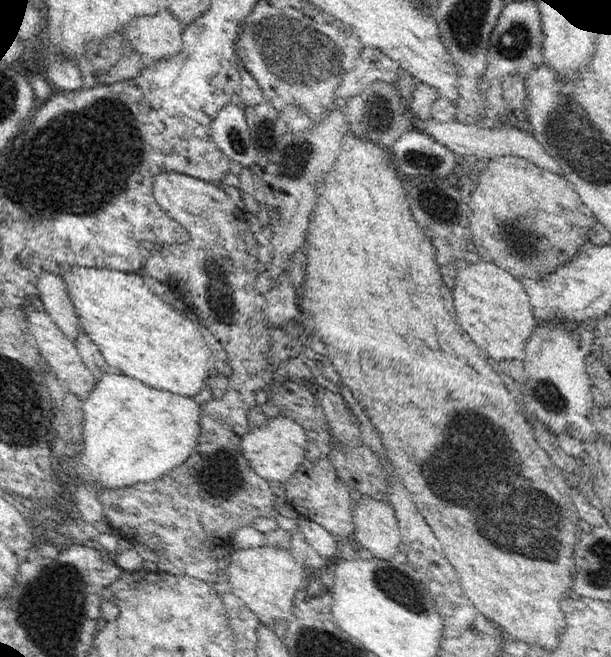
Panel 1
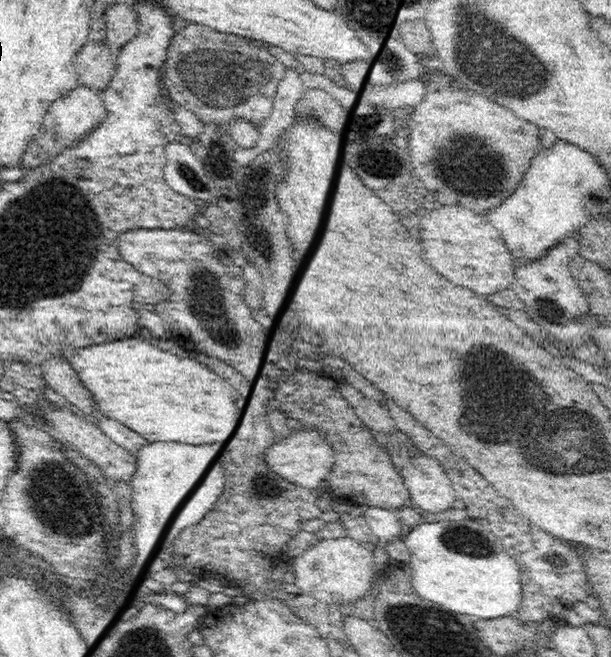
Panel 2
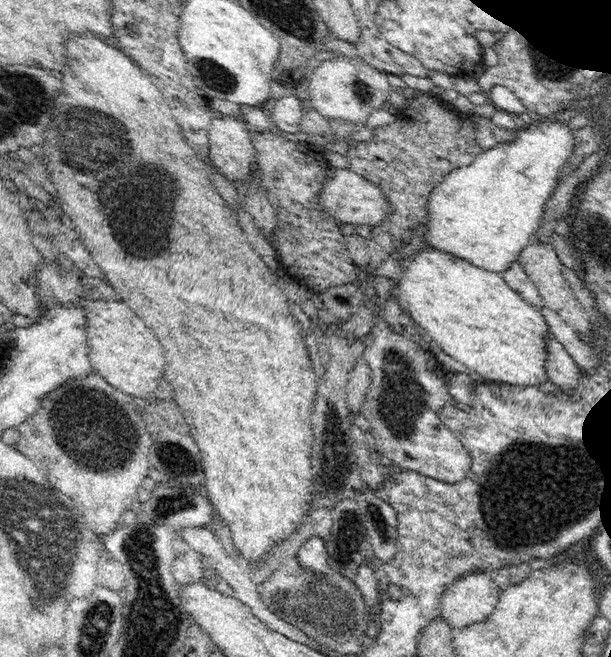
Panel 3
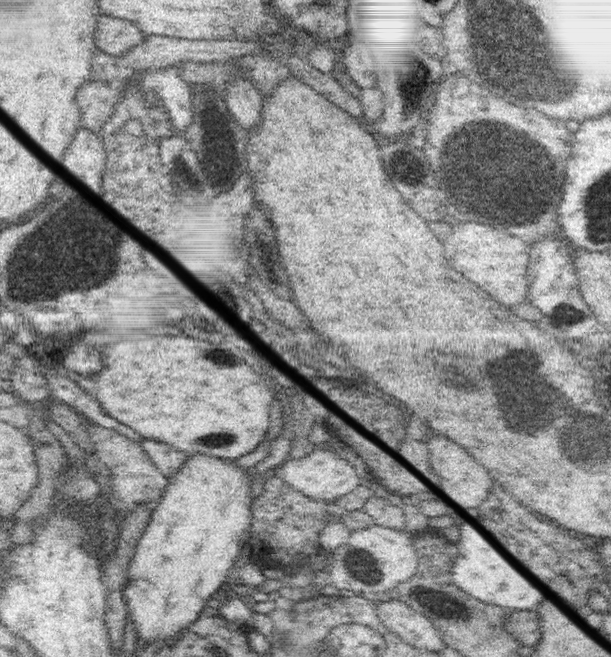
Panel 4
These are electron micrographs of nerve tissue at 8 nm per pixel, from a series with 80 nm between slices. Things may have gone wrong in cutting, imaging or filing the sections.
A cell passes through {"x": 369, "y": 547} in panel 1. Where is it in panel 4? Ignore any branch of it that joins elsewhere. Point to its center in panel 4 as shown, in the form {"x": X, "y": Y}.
{"x": 465, "y": 484}

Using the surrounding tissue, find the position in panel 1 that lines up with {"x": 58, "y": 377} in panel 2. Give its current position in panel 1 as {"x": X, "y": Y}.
{"x": 48, "y": 285}

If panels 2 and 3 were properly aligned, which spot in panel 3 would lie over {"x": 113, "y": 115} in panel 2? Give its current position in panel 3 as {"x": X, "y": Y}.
{"x": 431, "y": 596}

